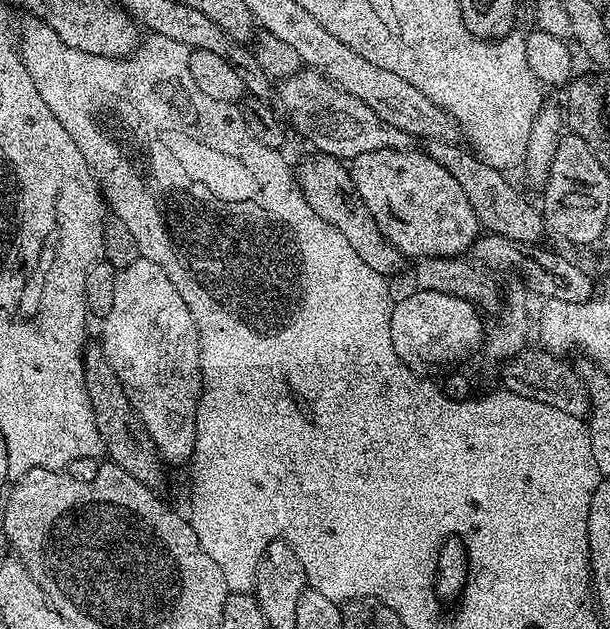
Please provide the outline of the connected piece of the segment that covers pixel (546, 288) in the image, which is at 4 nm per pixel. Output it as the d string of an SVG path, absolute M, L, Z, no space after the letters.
M484 232L472 245L470 254L488 272L493 272L492 270L520 270L519 277L526 282L529 288L540 294L549 294L557 297L558 300L567 302L584 302L587 298L592 297L594 282L592 286L591 276L582 267L575 266L570 259L559 258L556 254L540 254L533 262L524 262L523 252L525 251L512 240L503 238L501 235Z

